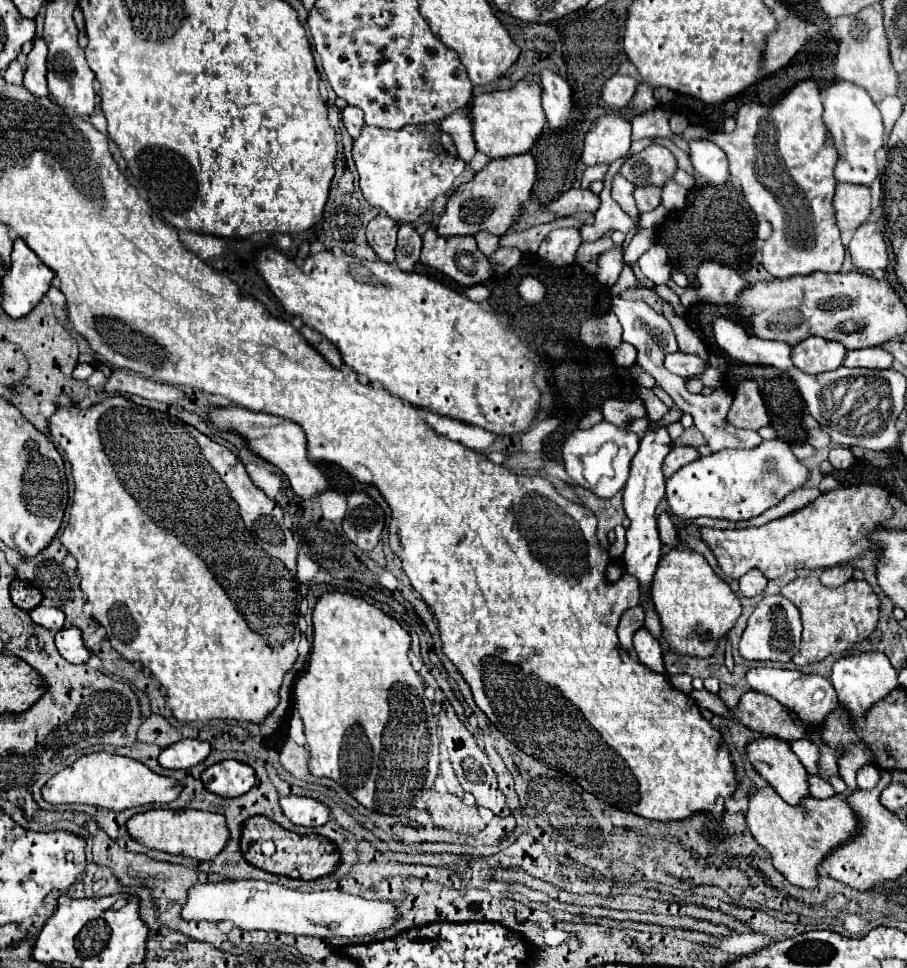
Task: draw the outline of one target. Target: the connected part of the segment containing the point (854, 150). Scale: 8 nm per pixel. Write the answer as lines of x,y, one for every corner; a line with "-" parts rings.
837,80
837,84
827,88
823,106
823,122
827,124
839,152
839,162
835,166
837,182
869,186
879,174
875,166
875,152
883,146
883,122
877,104
857,84

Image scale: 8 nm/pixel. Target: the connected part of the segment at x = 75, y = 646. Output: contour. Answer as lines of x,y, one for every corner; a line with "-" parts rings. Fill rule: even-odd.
63,628
55,634
59,654
71,664
85,664
91,658
91,650
83,644
83,632
79,628

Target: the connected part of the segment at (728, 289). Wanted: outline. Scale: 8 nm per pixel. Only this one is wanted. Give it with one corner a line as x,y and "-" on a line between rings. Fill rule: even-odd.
703,262
697,270
697,280
699,298
709,304
737,304
743,290
749,288
749,282
739,272
717,262

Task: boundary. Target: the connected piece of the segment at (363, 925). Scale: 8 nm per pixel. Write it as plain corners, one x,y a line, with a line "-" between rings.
231,880
219,884
195,884
189,890
187,904
181,910
181,918
209,922
229,920
243,930
273,930
295,936
355,938
375,936
389,930
401,918
401,914
391,900
367,900
339,890
301,892
285,888
281,884
259,880

